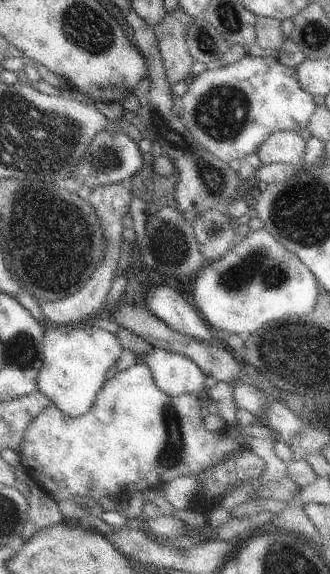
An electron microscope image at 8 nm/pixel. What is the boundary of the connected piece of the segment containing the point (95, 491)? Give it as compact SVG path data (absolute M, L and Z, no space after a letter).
M140 362L128 369L120 370L106 381L97 395L92 409L85 415L72 418L49 406L37 419L28 425L22 444L21 464L26 467L29 477L55 500L84 497L104 499L111 494L122 500L131 499L137 491L152 493L156 485L167 483L181 476L197 476L226 460L228 455L236 455L245 444L232 439L222 439L220 431L208 431L204 428L204 419L200 416L200 400L203 395L191 398L168 396L154 382L152 371L146 363Z

